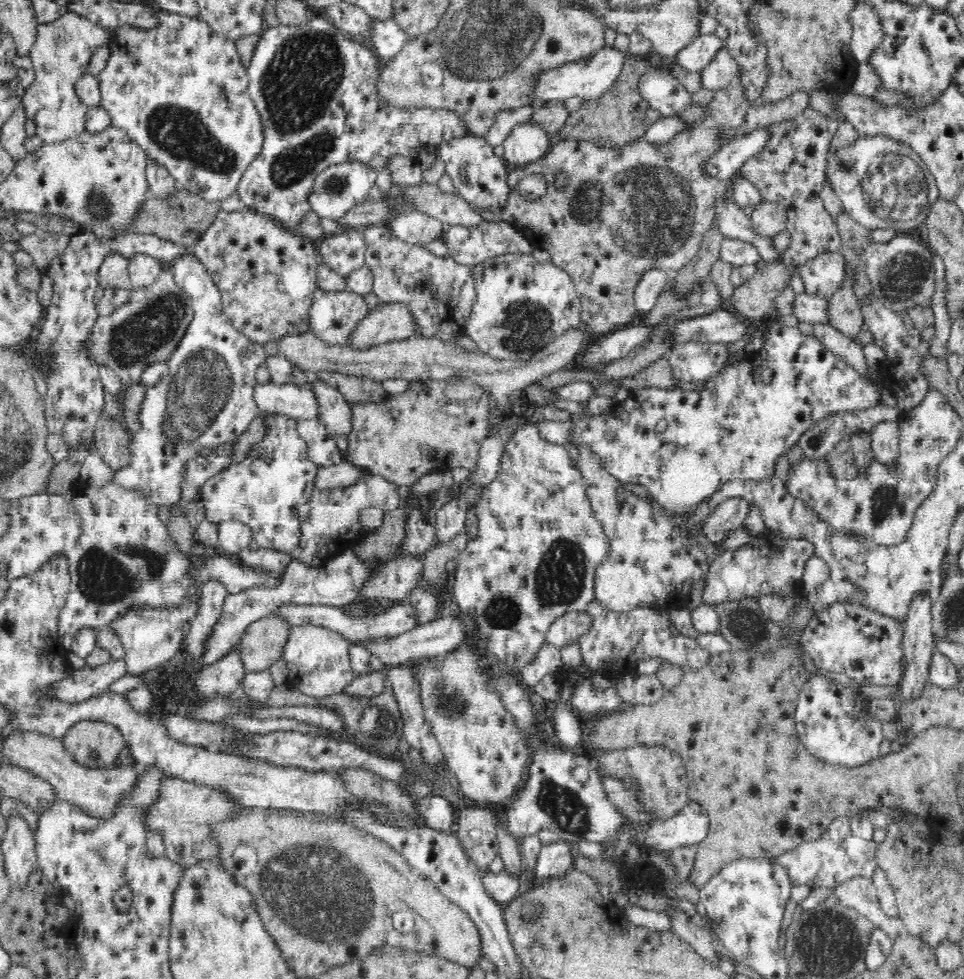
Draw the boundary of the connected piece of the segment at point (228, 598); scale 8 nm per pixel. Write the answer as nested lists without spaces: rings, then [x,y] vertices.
[[[352,549],[345,551],[342,555],[338,556],[336,560],[325,564],[323,569],[308,569],[304,565],[296,565],[293,563],[284,573],[284,582],[276,588],[258,586],[243,588],[235,593],[227,592],[225,596],[224,612],[220,616],[220,623],[216,626],[215,636],[208,644],[207,660],[208,664],[219,659],[222,655],[225,655],[232,647],[235,647],[241,642],[241,639],[247,634],[252,624],[263,620],[268,615],[276,614],[280,612],[282,606],[310,606],[310,604],[325,604],[332,607],[343,607],[346,604],[351,604],[356,601],[357,594],[363,578],[372,569],[366,569],[362,567],[356,559],[354,559],[354,552]]]

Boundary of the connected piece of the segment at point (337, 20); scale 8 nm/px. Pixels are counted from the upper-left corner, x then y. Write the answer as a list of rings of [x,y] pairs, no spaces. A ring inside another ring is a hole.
[[[338,1],[336,4],[328,4],[320,9],[321,16],[334,28],[342,32],[358,31],[358,34],[351,36],[368,36],[369,20],[368,14],[360,6],[348,3],[348,1]]]

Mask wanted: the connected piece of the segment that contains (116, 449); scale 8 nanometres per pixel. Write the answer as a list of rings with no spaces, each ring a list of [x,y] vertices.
[[[100,411],[93,428],[94,452],[98,453],[111,469],[124,466],[129,459],[129,433],[120,418]]]

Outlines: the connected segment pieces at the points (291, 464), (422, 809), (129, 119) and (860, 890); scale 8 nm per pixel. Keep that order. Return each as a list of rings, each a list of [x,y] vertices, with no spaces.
[[[259,410],[259,422],[264,434],[249,452],[248,458],[210,475],[200,488],[198,502],[204,507],[205,519],[216,524],[224,520],[242,520],[251,527],[253,538],[262,549],[290,555],[301,548],[304,530],[303,516],[299,507],[308,504],[315,496],[319,469],[307,459],[307,446],[298,432],[297,420],[288,415],[274,411]]]
[[[427,795],[417,798],[416,811],[425,826],[430,826],[440,832],[452,833],[456,821],[453,800],[437,795]]]
[[[155,8],[150,9],[150,13],[152,13],[153,20],[156,21],[156,24],[150,26],[150,28],[125,21],[124,24],[117,25],[116,30],[113,30],[113,37],[107,45],[109,51],[108,60],[104,68],[97,74],[101,93],[101,105],[110,113],[112,125],[124,129],[148,156],[160,161],[160,163],[168,168],[176,185],[178,184],[181,188],[185,188],[185,190],[192,190],[198,193],[206,201],[219,203],[227,196],[238,192],[240,180],[242,180],[244,172],[260,156],[264,147],[264,123],[262,115],[260,115],[260,111],[256,108],[256,103],[249,92],[248,68],[244,66],[235,42],[213,32],[210,24],[205,22],[199,15],[187,16],[183,13]]]
[[[872,876],[850,877],[839,882],[835,888],[835,895],[844,905],[856,909],[861,915],[880,927],[893,938],[903,930],[900,920],[886,918],[881,911],[878,898],[878,889],[873,884]]]

